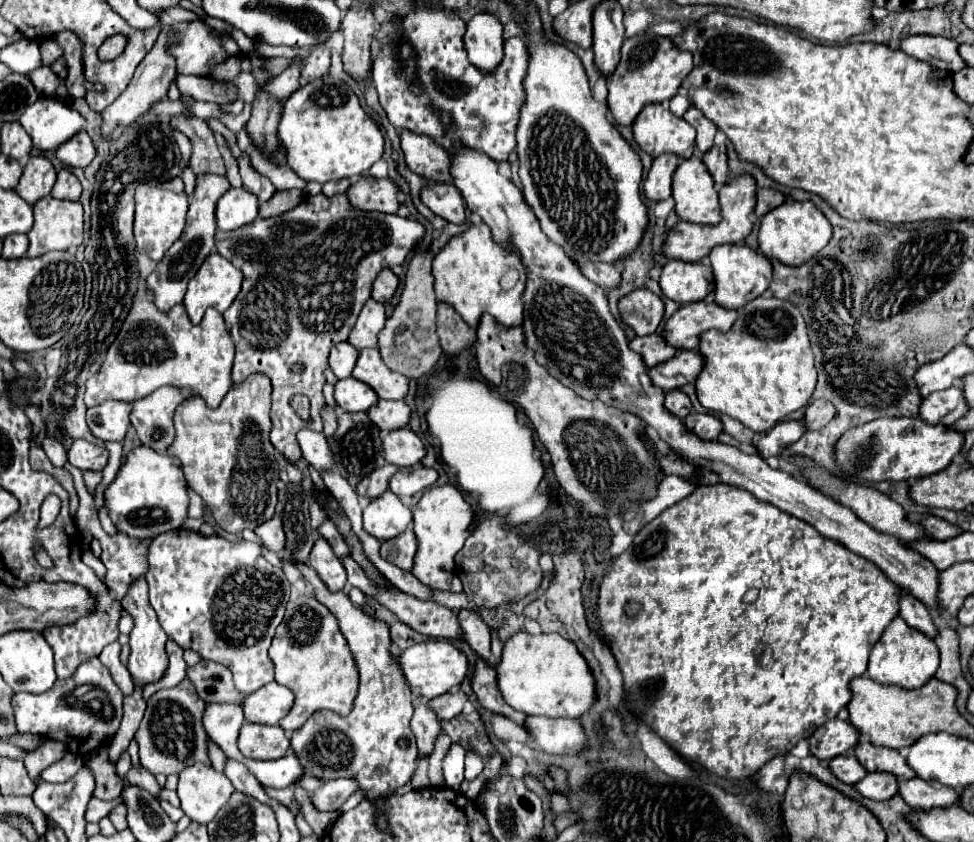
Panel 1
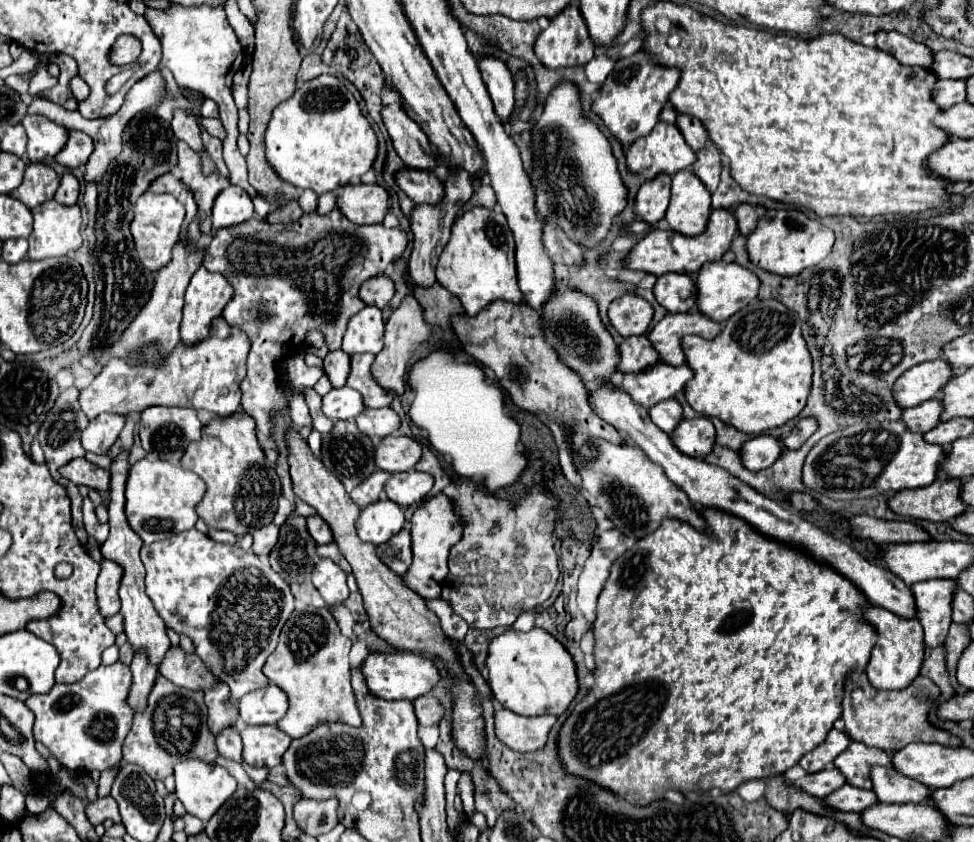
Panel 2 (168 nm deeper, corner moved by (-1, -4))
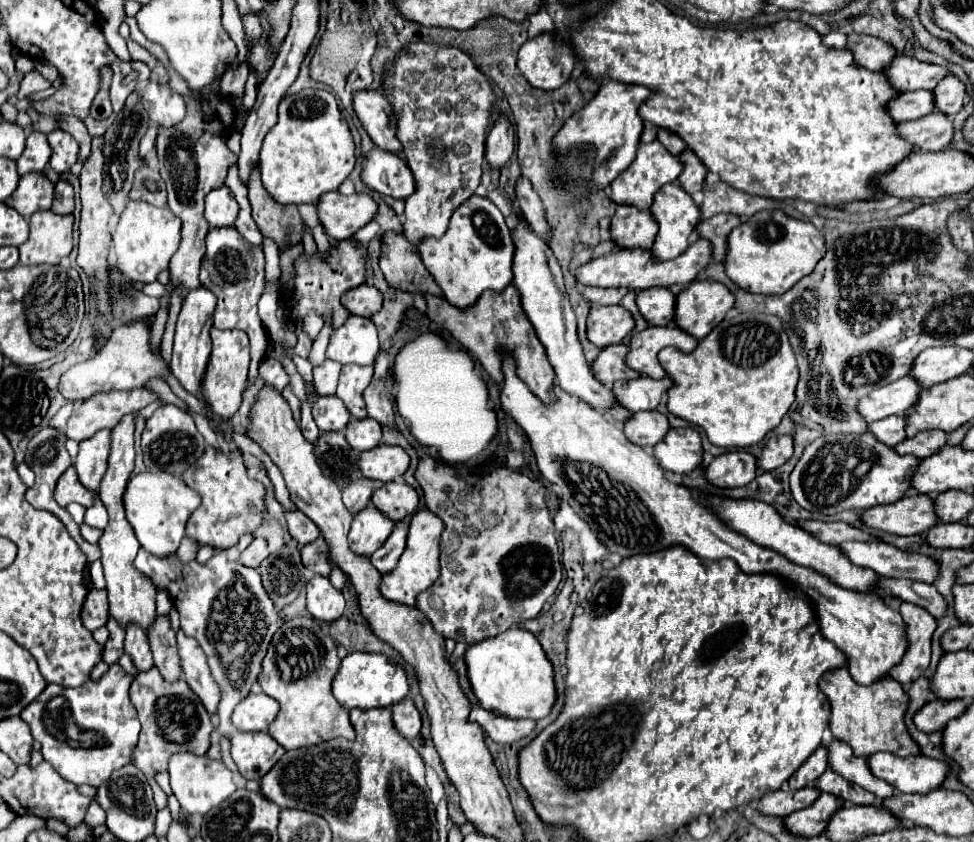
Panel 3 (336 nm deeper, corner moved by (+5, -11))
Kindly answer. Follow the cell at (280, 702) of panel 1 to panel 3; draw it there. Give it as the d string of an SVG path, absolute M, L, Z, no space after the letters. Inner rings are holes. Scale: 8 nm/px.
M250 693L240 701L232 713L232 723L238 731L268 731L268 725L276 717L278 703L268 695Z

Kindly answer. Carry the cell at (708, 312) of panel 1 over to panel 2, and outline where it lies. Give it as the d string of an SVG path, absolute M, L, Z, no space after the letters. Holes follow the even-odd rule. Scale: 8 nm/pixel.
M678 312L666 314L648 334L650 342L660 354L660 360L672 366L680 366L686 362L682 350L682 338L688 334L698 334L706 340L716 338L722 332L722 324L710 320L702 312Z

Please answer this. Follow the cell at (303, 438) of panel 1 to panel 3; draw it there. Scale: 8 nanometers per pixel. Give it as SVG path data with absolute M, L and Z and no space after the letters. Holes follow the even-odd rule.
M266 357L260 363L260 377L264 379L266 385L276 387L278 391L282 391L288 385L288 375L286 375L284 367L276 359L272 359L272 357Z

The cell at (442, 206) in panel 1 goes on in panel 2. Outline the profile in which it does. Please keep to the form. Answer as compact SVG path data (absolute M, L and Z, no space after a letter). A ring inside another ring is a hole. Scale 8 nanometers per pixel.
M402 170L396 176L398 186L406 192L406 196L414 204L440 204L444 198L444 184L442 180L428 170Z

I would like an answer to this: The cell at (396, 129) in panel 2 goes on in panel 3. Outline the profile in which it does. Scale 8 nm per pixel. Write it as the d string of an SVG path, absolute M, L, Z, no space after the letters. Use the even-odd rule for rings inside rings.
M376 89L356 91L352 95L354 111L370 135L370 139L386 151L400 151L400 141L396 139L396 117L388 107L388 99Z

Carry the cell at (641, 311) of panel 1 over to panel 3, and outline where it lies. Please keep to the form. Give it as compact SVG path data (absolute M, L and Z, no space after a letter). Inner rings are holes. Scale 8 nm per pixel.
M620 305L592 307L588 313L588 341L600 349L620 343L632 329L632 315Z

